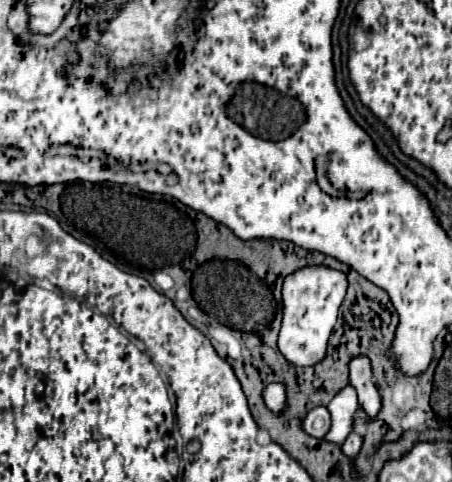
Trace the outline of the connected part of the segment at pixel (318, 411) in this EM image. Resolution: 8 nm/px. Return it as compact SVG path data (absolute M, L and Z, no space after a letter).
M317 406L303 418L303 430L319 440L323 440L325 434L329 432L329 424L331 424L331 414L323 406Z

